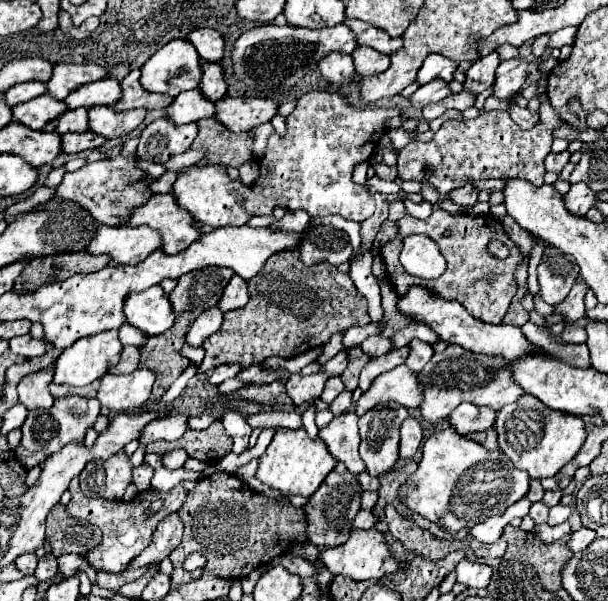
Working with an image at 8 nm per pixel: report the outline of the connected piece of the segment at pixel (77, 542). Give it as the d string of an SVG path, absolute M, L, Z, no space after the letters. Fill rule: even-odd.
M56 505L46 519L46 541L54 557L64 553L86 555L102 541L102 532L94 525L78 525L76 519L66 515L62 505Z

